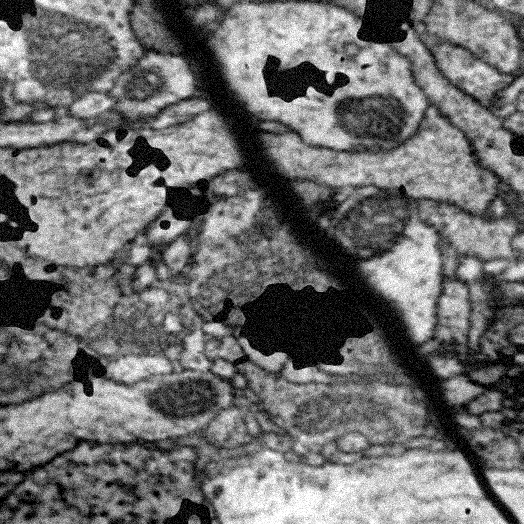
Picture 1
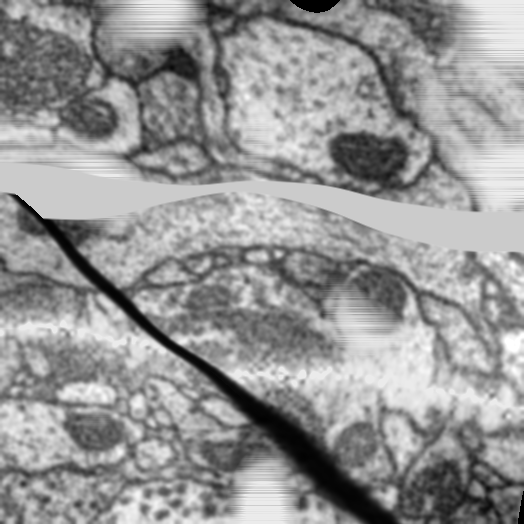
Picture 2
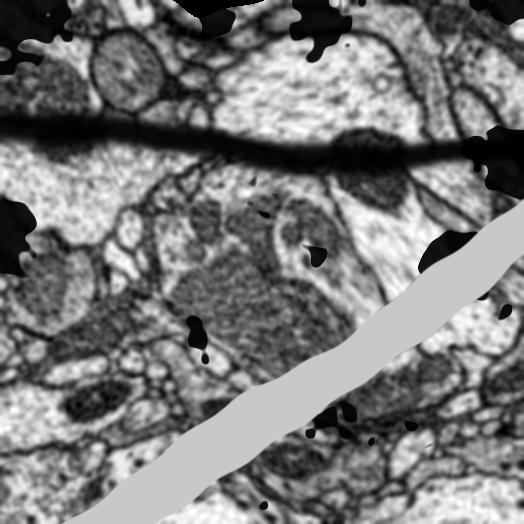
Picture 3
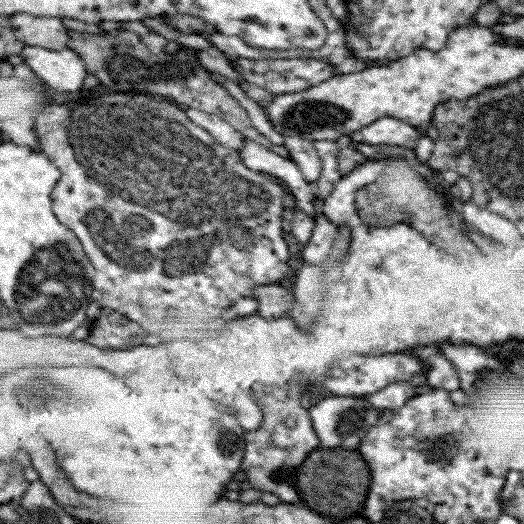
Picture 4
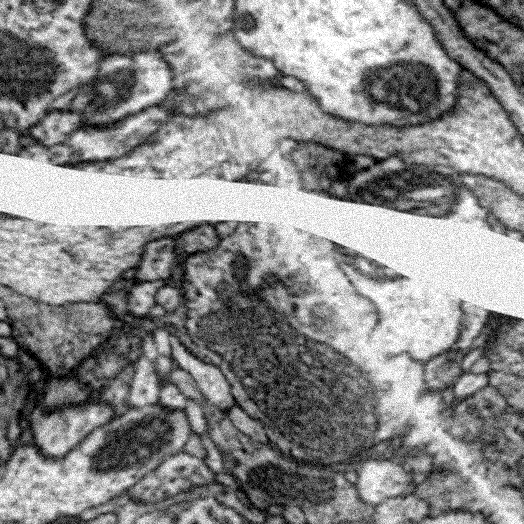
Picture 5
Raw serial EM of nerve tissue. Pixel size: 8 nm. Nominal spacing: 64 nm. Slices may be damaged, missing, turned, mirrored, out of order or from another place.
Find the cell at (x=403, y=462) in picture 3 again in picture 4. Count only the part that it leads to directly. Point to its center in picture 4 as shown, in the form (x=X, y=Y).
(x=62, y=69)

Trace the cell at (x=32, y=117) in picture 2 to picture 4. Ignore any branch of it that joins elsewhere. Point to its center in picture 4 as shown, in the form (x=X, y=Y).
(x=394, y=395)

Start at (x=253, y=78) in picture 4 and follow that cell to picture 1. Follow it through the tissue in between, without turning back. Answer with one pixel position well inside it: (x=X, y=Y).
(x=232, y=426)

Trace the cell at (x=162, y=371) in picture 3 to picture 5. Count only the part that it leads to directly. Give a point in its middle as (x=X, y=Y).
(x=172, y=397)

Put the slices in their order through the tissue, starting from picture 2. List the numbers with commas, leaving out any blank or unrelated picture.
2, 3, 1, 5, 4

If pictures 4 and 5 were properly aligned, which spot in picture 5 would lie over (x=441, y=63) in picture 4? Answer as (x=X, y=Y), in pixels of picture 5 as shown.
(x=4, y=517)

